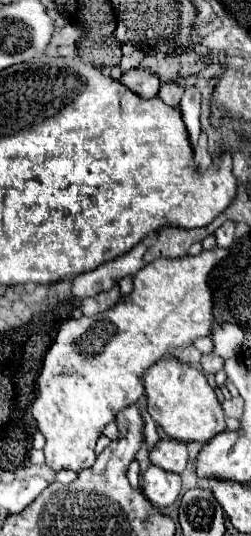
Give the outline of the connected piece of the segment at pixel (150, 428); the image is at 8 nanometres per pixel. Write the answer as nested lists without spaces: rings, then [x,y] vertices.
[[[141,404],[139,406],[139,410],[141,410],[141,416],[143,416],[143,420],[145,420],[145,444],[147,444],[147,450],[151,452],[151,448],[159,442],[159,434],[157,434],[157,424],[155,424],[155,420],[147,414],[147,410],[145,410],[145,404]]]

